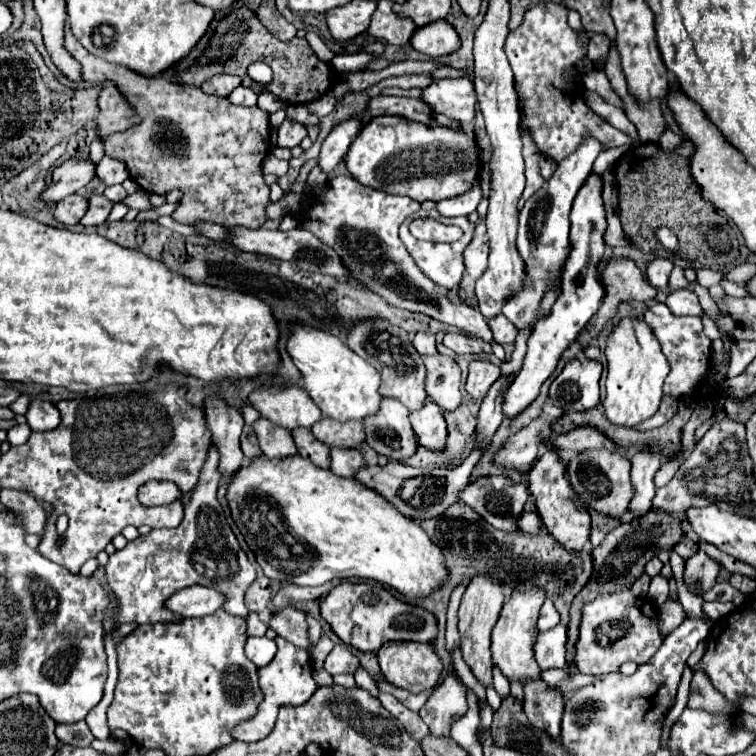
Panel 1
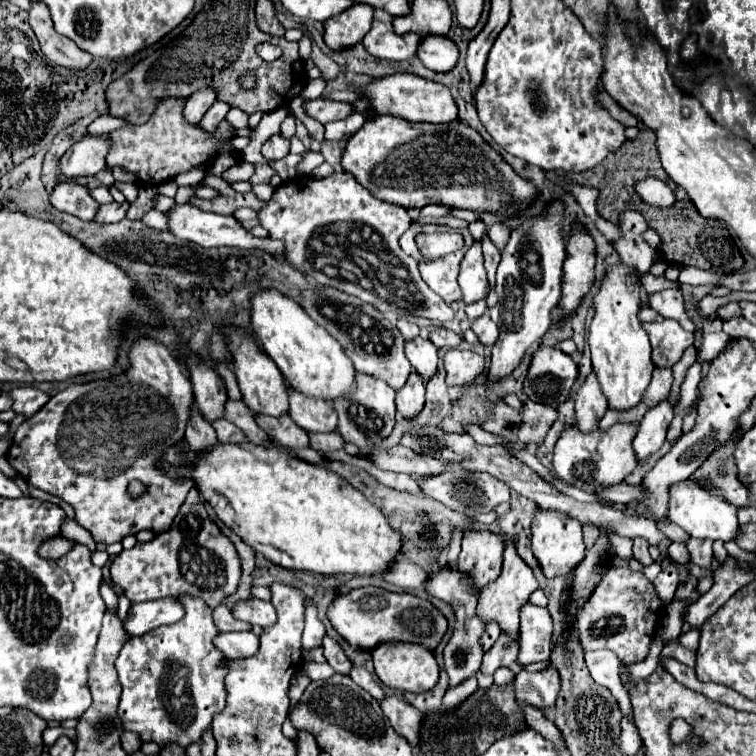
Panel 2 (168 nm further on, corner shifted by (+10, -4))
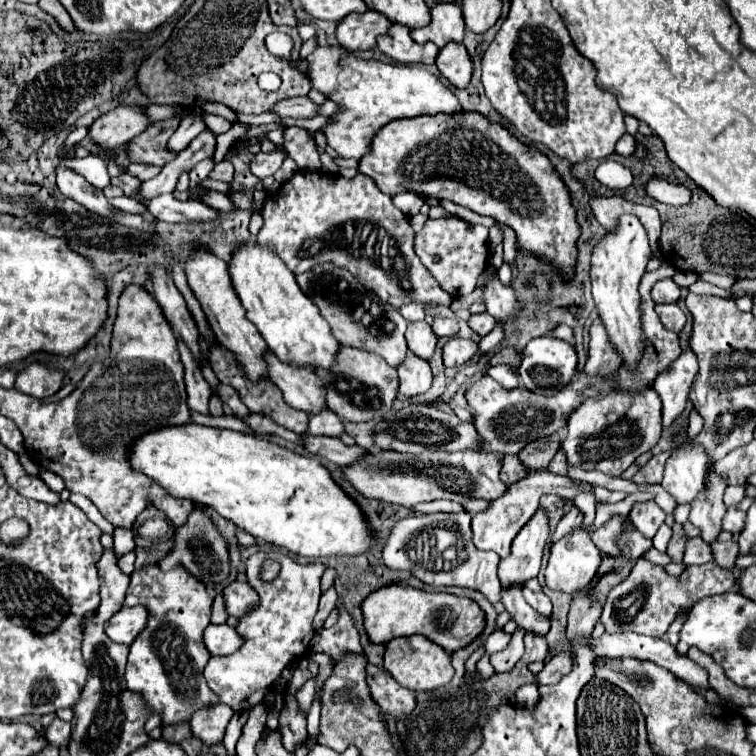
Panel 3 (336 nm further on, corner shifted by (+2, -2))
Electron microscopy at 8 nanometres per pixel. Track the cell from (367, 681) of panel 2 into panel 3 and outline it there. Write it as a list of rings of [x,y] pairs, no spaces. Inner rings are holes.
[[[338,597],[336,601],[336,609],[338,609],[338,621],[330,627],[330,629],[318,629],[314,633],[314,641],[312,641],[312,651],[326,651],[330,653],[334,659],[342,659],[346,651],[354,651],[360,653],[360,635],[358,629],[354,627],[354,619],[352,615],[346,611],[344,601]]]

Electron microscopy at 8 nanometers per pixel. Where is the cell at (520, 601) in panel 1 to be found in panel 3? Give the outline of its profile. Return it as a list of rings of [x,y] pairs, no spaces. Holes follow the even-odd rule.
[[[538,507],[534,517],[514,537],[510,555],[502,559],[498,565],[498,577],[504,587],[516,583],[522,585],[526,579],[538,575],[548,535],[550,535],[548,515],[542,507]]]

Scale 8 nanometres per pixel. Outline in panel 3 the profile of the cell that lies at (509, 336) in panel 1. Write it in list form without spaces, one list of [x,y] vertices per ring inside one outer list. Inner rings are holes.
[[[478,313],[468,319],[468,325],[472,331],[476,331],[480,337],[484,337],[494,329],[496,321],[494,321],[494,317],[490,317],[490,313]]]

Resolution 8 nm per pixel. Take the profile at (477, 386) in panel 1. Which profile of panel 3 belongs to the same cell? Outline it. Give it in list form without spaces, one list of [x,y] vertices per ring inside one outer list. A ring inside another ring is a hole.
[[[450,337],[446,345],[442,347],[442,359],[446,367],[464,365],[478,353],[478,345],[474,339],[462,339],[462,337]]]

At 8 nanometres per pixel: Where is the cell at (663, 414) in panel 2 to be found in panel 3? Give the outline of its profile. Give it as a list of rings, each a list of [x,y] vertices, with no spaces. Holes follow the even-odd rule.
[[[684,349],[678,359],[674,359],[666,371],[658,373],[654,379],[654,389],[662,399],[662,419],[664,427],[670,427],[672,421],[684,411],[688,403],[688,393],[698,373],[698,361],[692,349]]]

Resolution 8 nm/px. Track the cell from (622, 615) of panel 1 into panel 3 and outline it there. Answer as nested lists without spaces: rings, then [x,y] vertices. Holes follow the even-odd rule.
[[[640,559],[626,581],[616,585],[608,601],[602,609],[602,623],[606,625],[606,631],[634,631],[640,635],[650,637],[662,637],[668,631],[668,625],[674,621],[674,617],[680,611],[688,611],[696,601],[726,593],[734,587],[736,575],[734,571],[720,567],[718,563],[710,561],[704,565],[690,565],[680,577],[672,577],[664,571],[664,567],[648,563],[646,559]]]

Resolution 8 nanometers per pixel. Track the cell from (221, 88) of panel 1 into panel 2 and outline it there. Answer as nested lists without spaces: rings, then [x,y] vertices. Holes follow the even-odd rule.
[[[206,87],[206,89],[200,89],[200,91],[194,91],[188,101],[186,101],[186,109],[184,109],[184,115],[186,119],[190,121],[200,121],[206,111],[214,105],[216,101],[216,91],[214,87]]]

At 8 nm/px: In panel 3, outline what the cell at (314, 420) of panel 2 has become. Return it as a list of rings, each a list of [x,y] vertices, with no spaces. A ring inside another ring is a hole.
[[[264,351],[262,357],[266,361],[270,381],[282,391],[282,397],[290,407],[306,413],[318,413],[318,409],[326,407],[326,387],[312,369],[284,363],[272,351]]]

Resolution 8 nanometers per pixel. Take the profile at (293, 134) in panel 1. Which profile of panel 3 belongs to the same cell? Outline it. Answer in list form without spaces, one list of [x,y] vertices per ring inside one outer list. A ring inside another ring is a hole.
[[[274,151],[274,153],[258,153],[252,159],[252,163],[250,163],[250,171],[258,179],[266,179],[266,177],[274,175],[280,169],[282,161],[284,161],[284,153],[280,153],[280,151]]]

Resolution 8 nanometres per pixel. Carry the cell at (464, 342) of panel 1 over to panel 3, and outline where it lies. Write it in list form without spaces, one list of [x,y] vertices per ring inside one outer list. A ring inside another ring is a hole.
[[[434,317],[432,329],[438,337],[454,337],[458,333],[458,323],[456,319],[442,319],[442,317]]]

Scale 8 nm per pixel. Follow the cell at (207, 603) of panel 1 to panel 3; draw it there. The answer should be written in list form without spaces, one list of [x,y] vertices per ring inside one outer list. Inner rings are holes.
[[[122,607],[118,613],[114,613],[104,625],[104,633],[114,641],[114,643],[124,643],[130,645],[134,637],[146,627],[146,609],[138,607]]]

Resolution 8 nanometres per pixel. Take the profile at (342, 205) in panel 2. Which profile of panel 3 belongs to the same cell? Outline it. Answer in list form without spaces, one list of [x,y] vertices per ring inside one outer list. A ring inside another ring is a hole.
[[[296,171],[264,203],[262,217],[264,227],[258,233],[258,243],[274,245],[276,253],[294,273],[304,273],[314,263],[332,261],[334,265],[346,265],[362,285],[394,307],[408,301],[434,301],[442,305],[452,301],[416,257],[414,231],[408,217],[394,207],[390,195],[382,193],[362,173],[354,179],[344,179],[326,171]]]

